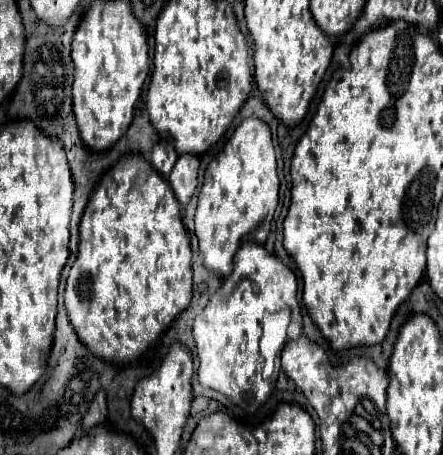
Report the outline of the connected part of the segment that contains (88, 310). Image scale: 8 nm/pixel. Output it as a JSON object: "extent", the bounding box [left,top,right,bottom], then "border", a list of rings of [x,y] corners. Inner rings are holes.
{"extent":[66,154,192,362],"border":[[[140,154],[122,156],[120,162],[104,174],[80,222],[78,258],[66,284],[66,312],[76,336],[106,362],[138,362],[140,356],[162,336],[162,332],[170,328],[174,318],[188,308],[192,298],[190,260],[190,240],[172,188]]]}

